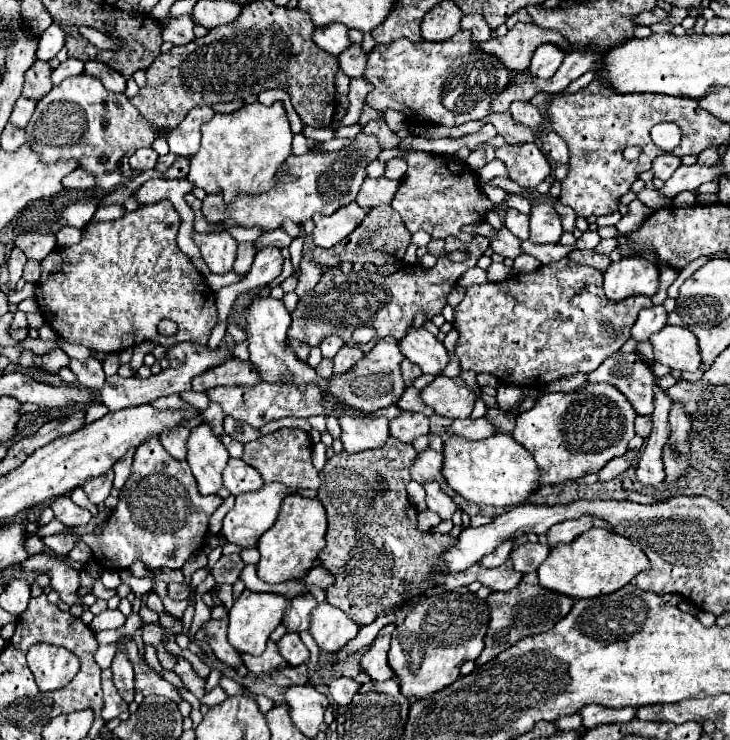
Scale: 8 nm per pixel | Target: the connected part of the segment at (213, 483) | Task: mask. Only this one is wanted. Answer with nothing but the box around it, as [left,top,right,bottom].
[187,423,229,495]

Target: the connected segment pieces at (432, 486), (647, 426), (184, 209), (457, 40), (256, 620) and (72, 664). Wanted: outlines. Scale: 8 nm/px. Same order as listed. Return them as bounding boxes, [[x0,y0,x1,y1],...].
[[423,481,457,521],[635,415,651,439],[135,179,195,231],[365,29,511,127],[227,589,289,655],[27,643,77,691]]

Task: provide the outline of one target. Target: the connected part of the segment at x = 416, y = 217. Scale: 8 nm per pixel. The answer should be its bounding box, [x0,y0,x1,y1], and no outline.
[391,151,497,241]

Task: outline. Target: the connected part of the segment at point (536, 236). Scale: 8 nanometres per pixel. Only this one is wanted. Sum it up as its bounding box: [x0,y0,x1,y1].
[529,203,563,243]

